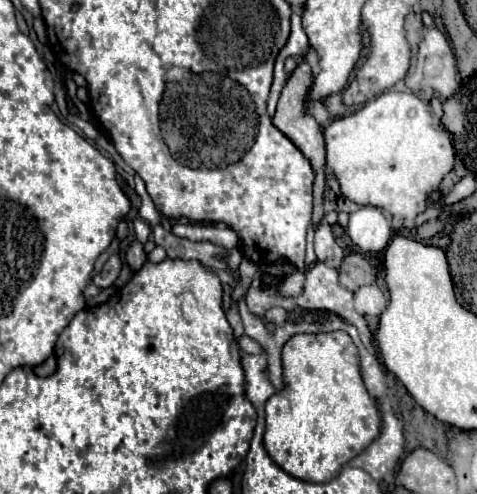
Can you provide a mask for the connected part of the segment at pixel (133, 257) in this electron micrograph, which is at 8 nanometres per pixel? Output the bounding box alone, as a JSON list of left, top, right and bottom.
[125,241,147,271]

